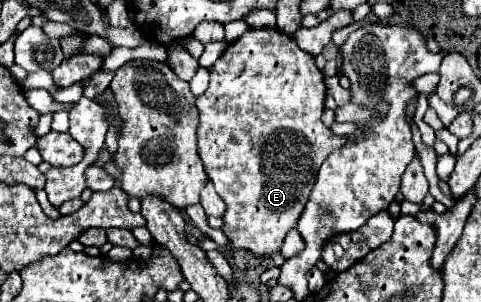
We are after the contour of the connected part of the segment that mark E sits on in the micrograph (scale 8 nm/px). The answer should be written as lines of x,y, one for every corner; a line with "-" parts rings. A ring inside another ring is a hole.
251,28
239,40
231,42
209,70
209,88
203,96
195,98
201,114
197,142
207,176
227,204
223,232
229,236
233,248
247,248
259,256
273,254
281,248
285,234
295,228
323,160
351,138
335,136
321,121
325,107
323,74
315,58
305,54
297,42
293,42
293,36
281,30

